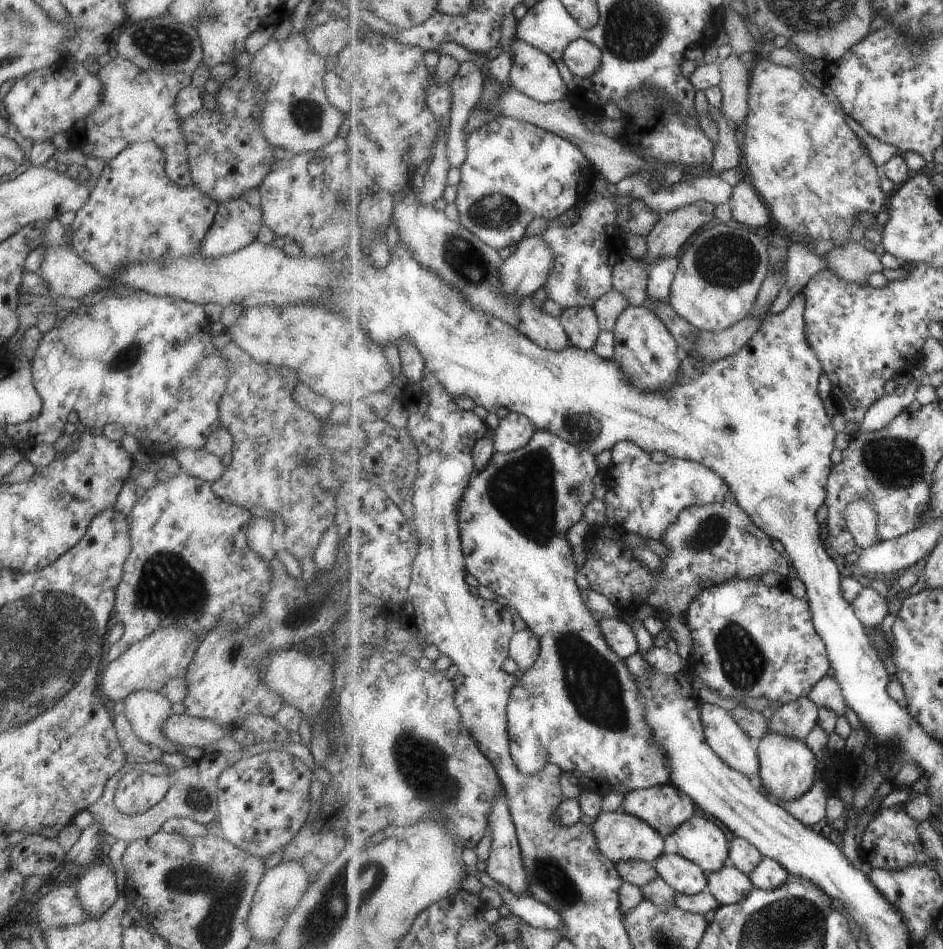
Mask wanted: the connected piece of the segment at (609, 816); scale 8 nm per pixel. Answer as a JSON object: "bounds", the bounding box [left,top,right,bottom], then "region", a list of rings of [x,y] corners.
{"bounds":[593,810,665,864],"region":[[[621,810],[617,812],[600,813],[593,824],[600,849],[605,856],[615,864],[619,861],[649,861],[657,862],[665,852],[663,835],[647,824],[643,819]]]}

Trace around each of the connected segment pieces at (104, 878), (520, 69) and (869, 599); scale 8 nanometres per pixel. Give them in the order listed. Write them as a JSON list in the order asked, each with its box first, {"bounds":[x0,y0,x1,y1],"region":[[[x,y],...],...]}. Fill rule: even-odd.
[{"bounds":[76,863,121,919],"region":[[[95,863],[77,880],[76,897],[86,912],[85,919],[100,917],[121,894],[115,886],[115,875],[105,863]]]},{"bounds":[511,37,567,103],"region":[[[516,37],[511,43],[511,86],[542,103],[557,102],[567,96],[566,80],[549,54]]]},{"bounds":[852,587,889,628],"region":[[[865,587],[852,605],[867,628],[884,627],[885,621],[889,620],[889,604],[875,588]]]}]

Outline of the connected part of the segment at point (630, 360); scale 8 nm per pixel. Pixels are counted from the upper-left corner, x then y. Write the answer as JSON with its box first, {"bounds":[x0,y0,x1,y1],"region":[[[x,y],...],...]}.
{"bounds":[615,305,683,391],"region":[[[629,305],[617,321],[615,359],[630,378],[630,381],[644,391],[668,391],[683,377],[680,369],[680,345],[661,320],[661,317],[645,305]]]}

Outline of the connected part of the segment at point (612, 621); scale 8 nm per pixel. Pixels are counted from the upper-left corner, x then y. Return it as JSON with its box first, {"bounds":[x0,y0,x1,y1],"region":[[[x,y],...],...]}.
{"bounds":[600,618,639,659],"region":[[[604,618],[600,623],[605,640],[608,640],[611,648],[622,659],[639,650],[639,645],[634,632],[631,631],[631,626],[622,622],[621,618]]]}

